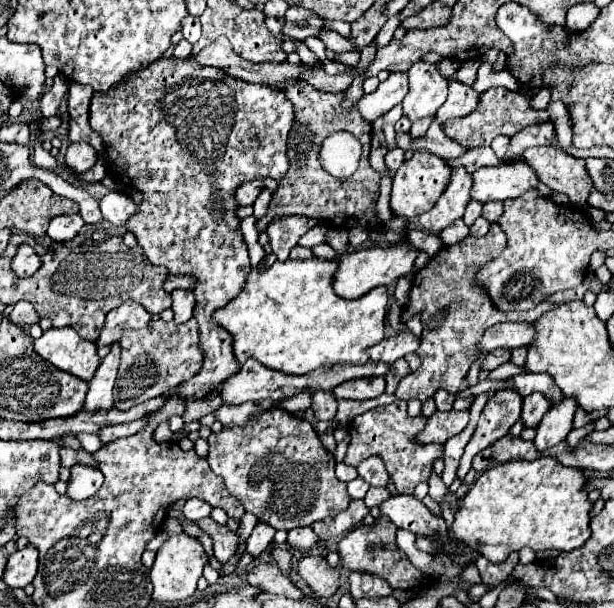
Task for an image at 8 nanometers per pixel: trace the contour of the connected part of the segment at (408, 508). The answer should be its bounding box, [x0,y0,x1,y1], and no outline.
[381,494,447,542]

